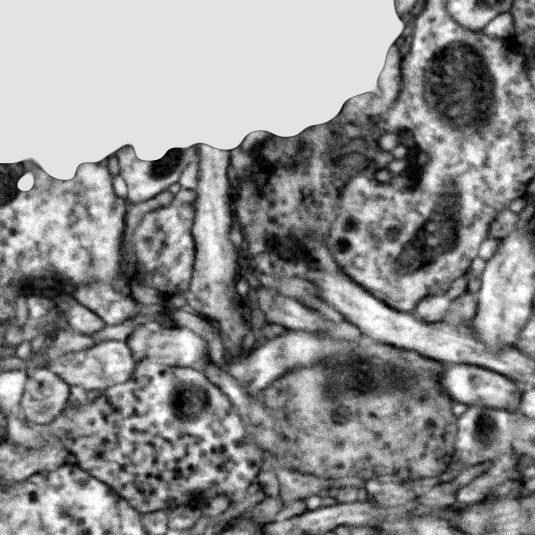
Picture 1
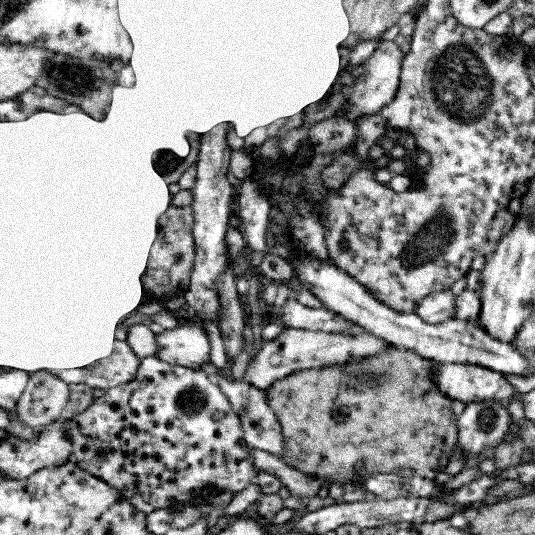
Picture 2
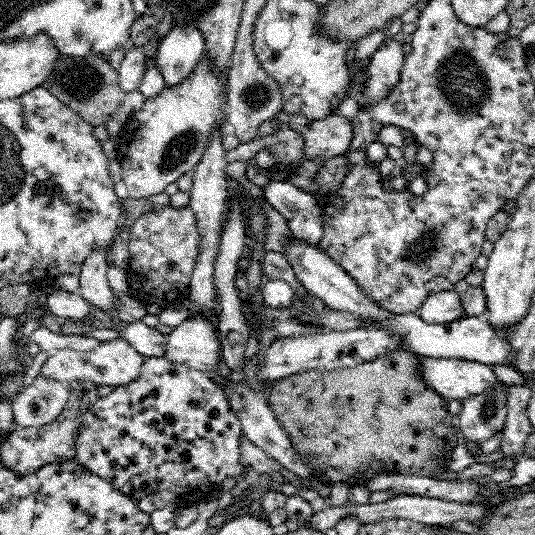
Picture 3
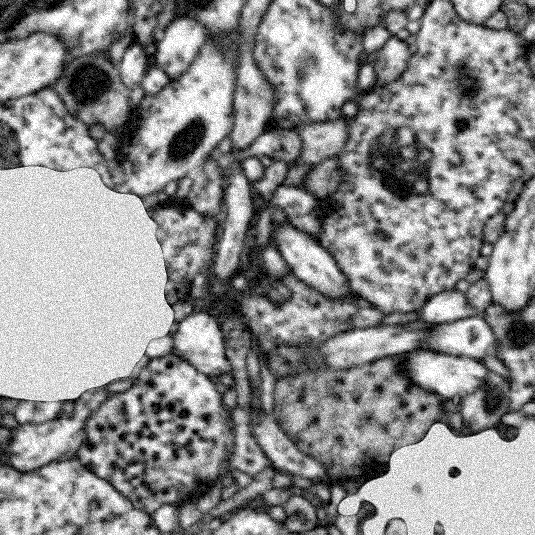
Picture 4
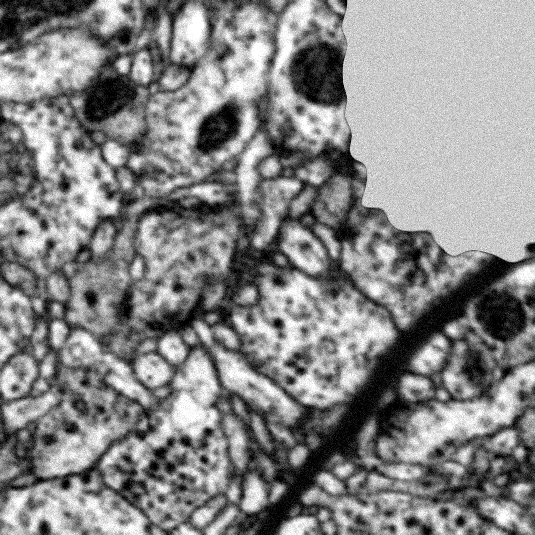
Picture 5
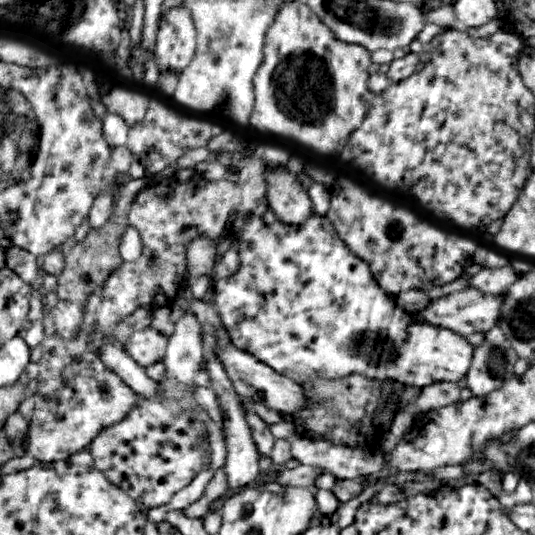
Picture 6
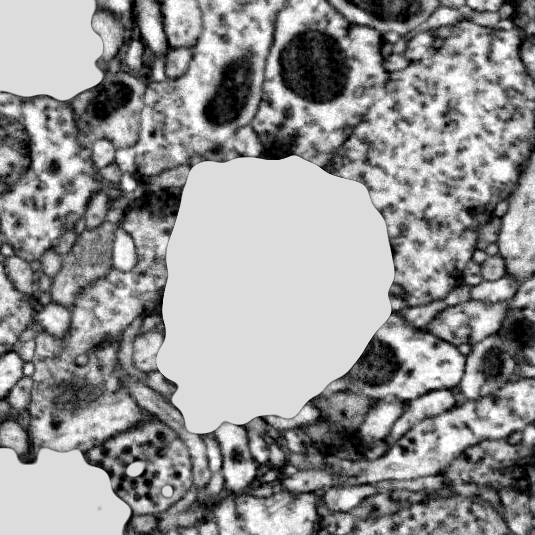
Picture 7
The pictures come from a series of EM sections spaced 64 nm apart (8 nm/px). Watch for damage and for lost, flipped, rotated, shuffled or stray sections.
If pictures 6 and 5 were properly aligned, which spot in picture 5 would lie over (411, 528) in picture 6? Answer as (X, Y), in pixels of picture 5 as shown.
(395, 525)

